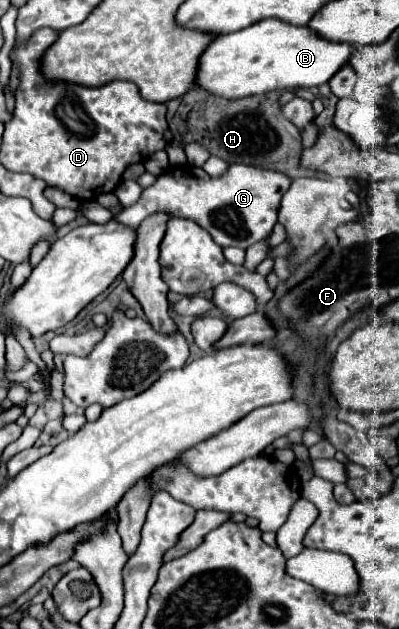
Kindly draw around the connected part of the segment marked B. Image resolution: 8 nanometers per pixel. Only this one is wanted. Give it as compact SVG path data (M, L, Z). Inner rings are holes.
M269 18L265 22L257 22L257 26L249 26L249 30L237 30L227 36L217 36L203 50L197 66L195 86L209 94L217 94L221 98L245 98L255 94L267 94L273 90L295 90L295 88L313 88L331 80L331 76L349 60L351 54L349 44L325 42L317 34L313 34L307 26L289 26L281 20Z

